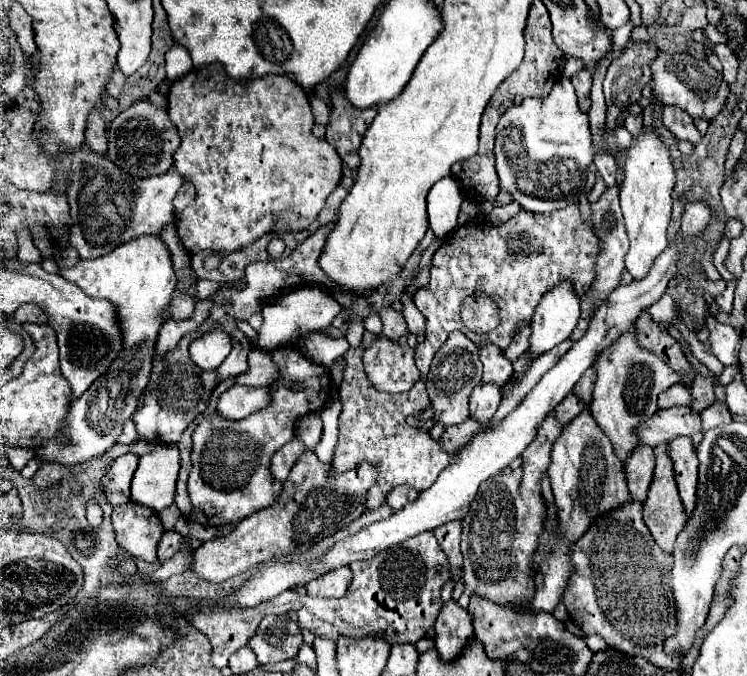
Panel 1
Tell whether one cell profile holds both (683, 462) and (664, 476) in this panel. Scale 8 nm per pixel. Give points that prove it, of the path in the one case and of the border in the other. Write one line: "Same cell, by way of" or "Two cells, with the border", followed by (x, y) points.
Two cells, with the border (668, 444), (667, 452), (669, 452), (673, 461), (677, 488), (684, 504), (684, 511), (689, 518)

